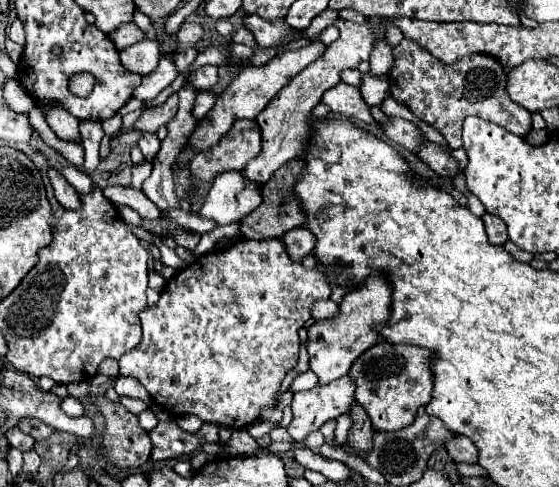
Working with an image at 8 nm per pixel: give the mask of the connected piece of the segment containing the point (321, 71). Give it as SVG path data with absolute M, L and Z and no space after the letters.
M337 19L335 25L341 31L341 37L327 47L327 51L323 53L323 57L319 57L319 61L313 61L301 73L297 73L295 79L291 79L289 85L285 89L281 89L277 93L277 97L255 117L255 121L259 123L259 129L261 129L261 153L253 161L249 161L245 165L245 169L241 169L243 179L255 181L257 185L265 185L279 167L283 167L287 161L291 161L303 153L303 149L307 147L307 137L313 131L311 119L309 119L311 109L321 101L321 95L327 89L335 87L341 81L341 77L339 77L341 71L355 69L361 61L369 59L375 39L385 37L385 29L387 29L387 21L383 21L383 25L377 33L371 33L369 23L359 25L359 23Z

